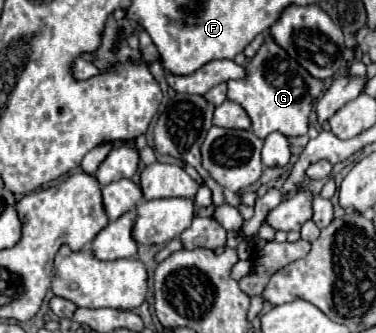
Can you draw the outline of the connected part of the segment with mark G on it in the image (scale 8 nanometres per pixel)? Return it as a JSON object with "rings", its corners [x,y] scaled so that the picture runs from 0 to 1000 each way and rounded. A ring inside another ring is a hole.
{"rings":[[[715,96],[684,162],[652,192],[652,216],[652,234],[604,246],[604,294],[652,324],[673,366],[668,396],[689,414],[710,414],[721,396],[747,396],[763,414],[816,402],[822,342],[859,270],[859,246],[795,198]]]}

